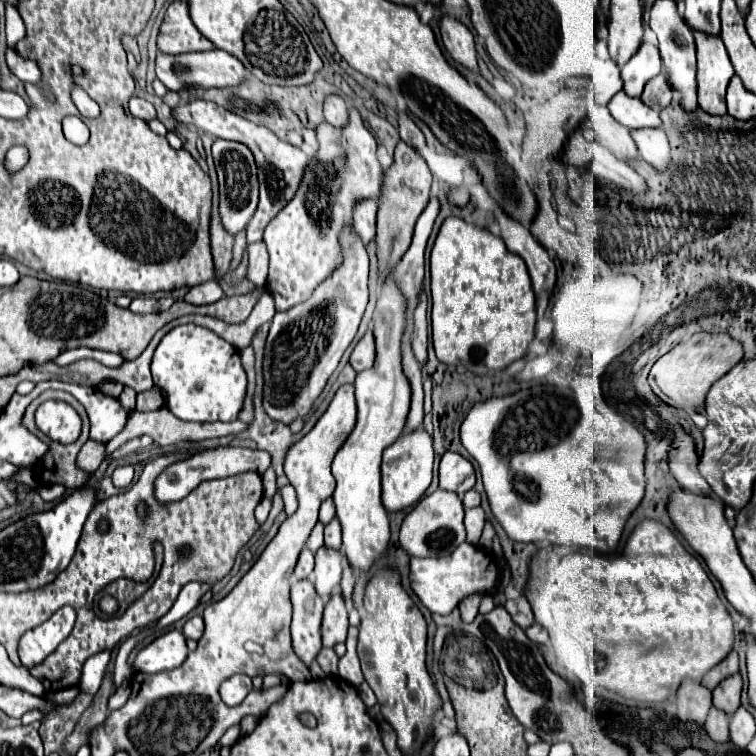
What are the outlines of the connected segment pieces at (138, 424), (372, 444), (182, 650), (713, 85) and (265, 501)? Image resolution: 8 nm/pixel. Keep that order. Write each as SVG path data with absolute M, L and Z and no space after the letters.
M166 406L156 409L156 411L148 411L148 413L132 411L130 419L128 419L128 425L126 425L126 431L120 433L120 437L114 437L106 445L106 457L112 451L116 451L120 445L124 445L126 441L142 435L151 437L160 447L166 447L166 445L174 445L174 443L180 443L180 441L204 441L204 439L212 439L212 437L224 437L224 435L230 435L230 433L236 435L246 427L248 425L242 423L242 421L228 421L228 423L190 423L190 421L180 421Z
M394 271L388 273L380 285L372 323L376 361L370 369L356 375L356 425L332 461L332 475L336 479L336 491L332 497L336 503L336 515L342 523L344 555L356 569L368 569L374 565L388 547L390 527L388 511L380 499L380 459L382 451L402 433L406 413L410 411L410 381L402 371L400 349L406 325L406 299L394 281Z
M172 629L138 651L134 669L142 673L158 673L174 669L184 663L186 655L188 655L186 637L182 635L182 631Z
M694 33L698 49L698 103L710 115L726 115L726 87L734 75L734 67L722 43L722 37L706 37Z
M264 495L262 501L260 501L258 507L256 507L256 519L258 519L258 523L264 523L264 521L266 521L268 513L270 513L270 507L272 507L272 499Z

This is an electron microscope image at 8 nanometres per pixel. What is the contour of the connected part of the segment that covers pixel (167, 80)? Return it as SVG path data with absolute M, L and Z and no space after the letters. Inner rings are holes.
M222 49L200 51L200 53L180 53L180 55L166 55L160 53L156 59L156 75L158 79L170 89L180 91L184 87L238 87L246 81L246 67L234 55Z

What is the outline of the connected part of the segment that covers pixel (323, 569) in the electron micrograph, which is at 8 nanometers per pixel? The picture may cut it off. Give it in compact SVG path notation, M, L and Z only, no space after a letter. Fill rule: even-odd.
M320 547L314 555L314 571L312 571L312 583L316 585L318 595L328 601L334 591L340 587L342 577L342 553L330 547Z

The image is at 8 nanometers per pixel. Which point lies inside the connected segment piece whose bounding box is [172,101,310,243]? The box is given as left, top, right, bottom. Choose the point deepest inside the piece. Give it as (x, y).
(280, 165)

